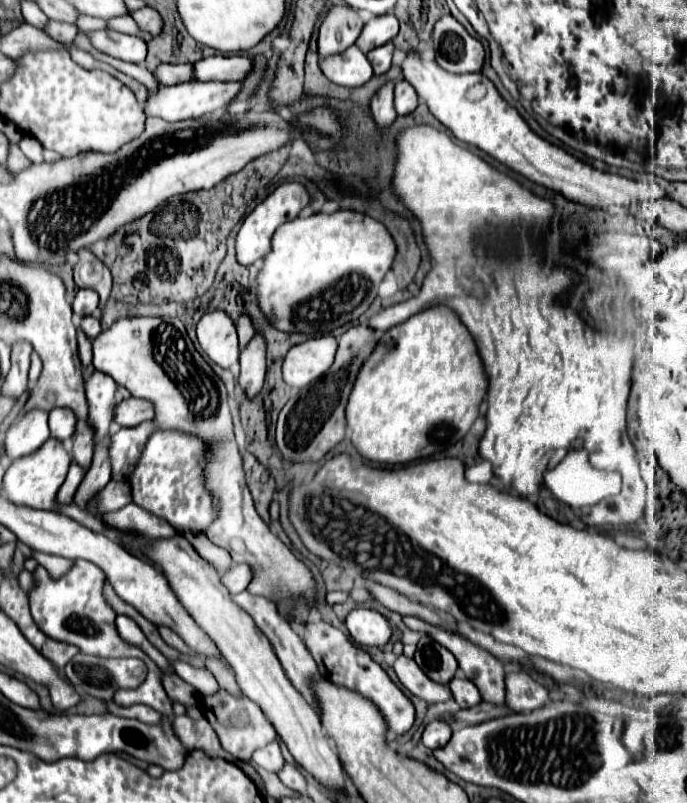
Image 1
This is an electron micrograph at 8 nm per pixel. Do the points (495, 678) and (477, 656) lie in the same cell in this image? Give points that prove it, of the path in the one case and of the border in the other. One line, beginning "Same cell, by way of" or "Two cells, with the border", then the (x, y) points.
Same cell, by way of (491, 661)

